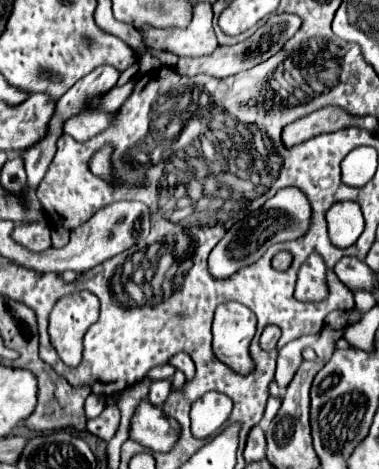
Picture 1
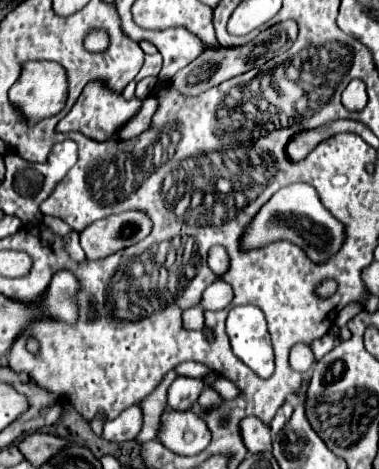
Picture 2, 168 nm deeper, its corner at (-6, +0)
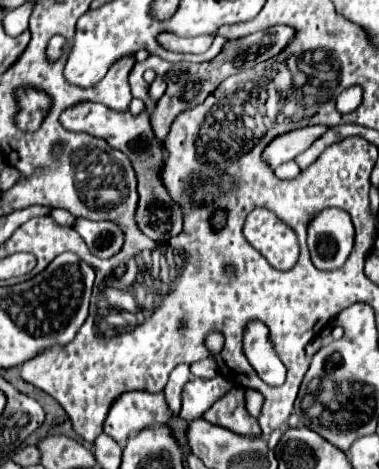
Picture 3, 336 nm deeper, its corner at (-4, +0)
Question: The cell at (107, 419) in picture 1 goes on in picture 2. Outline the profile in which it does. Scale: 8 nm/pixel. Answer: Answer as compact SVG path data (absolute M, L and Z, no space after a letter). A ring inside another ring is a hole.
M136 405L124 409L116 419L106 421L102 437L112 443L132 441L138 435L138 429L142 427L142 413Z

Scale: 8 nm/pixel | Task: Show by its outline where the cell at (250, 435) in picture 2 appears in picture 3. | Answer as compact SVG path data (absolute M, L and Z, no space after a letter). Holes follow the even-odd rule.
M235 384L208 413L204 413L204 419L214 425L222 425L226 429L232 429L234 433L244 433L244 435L256 435L262 433L258 421L246 411L244 403L244 393L246 389L242 385Z

